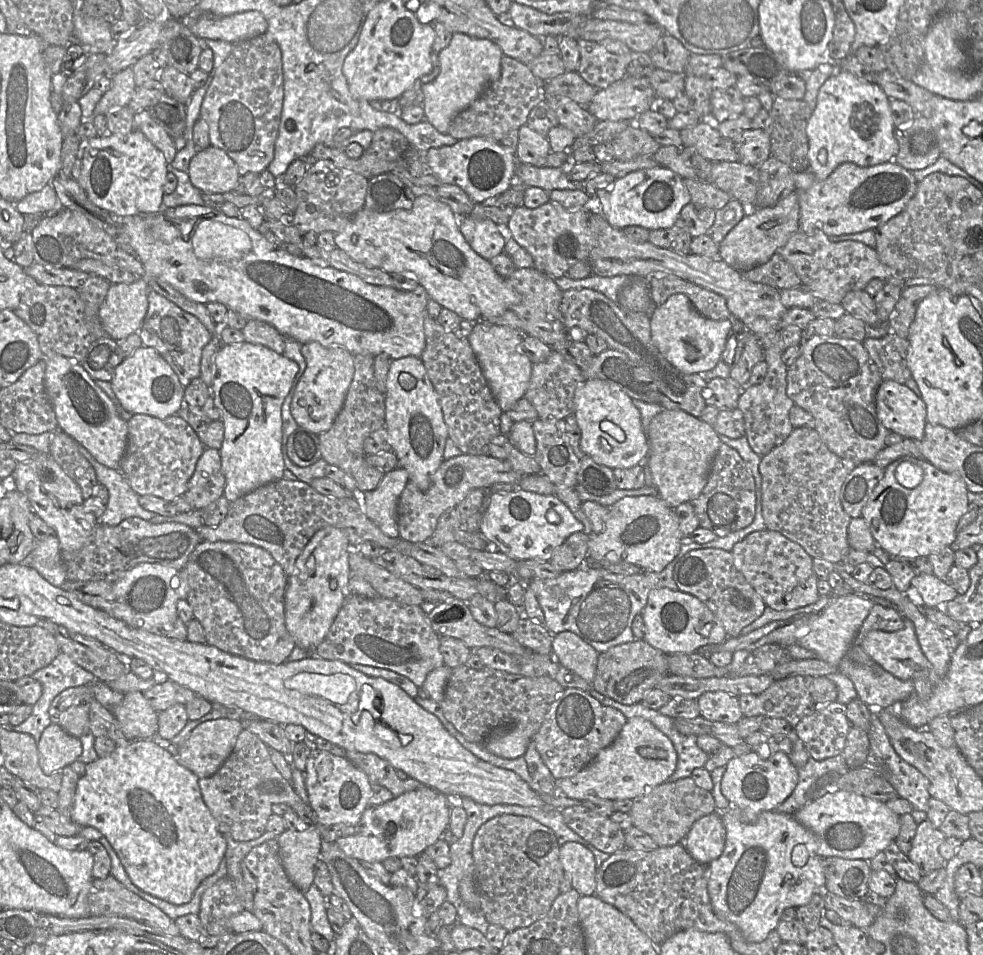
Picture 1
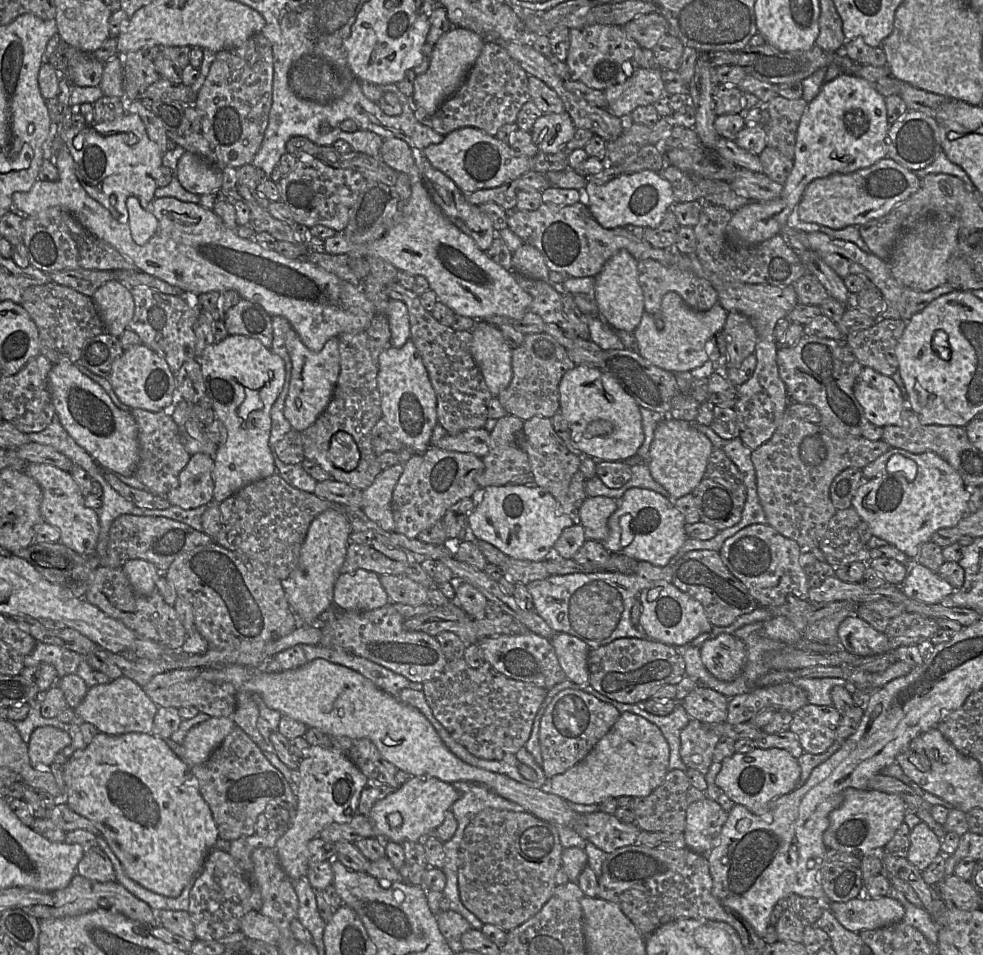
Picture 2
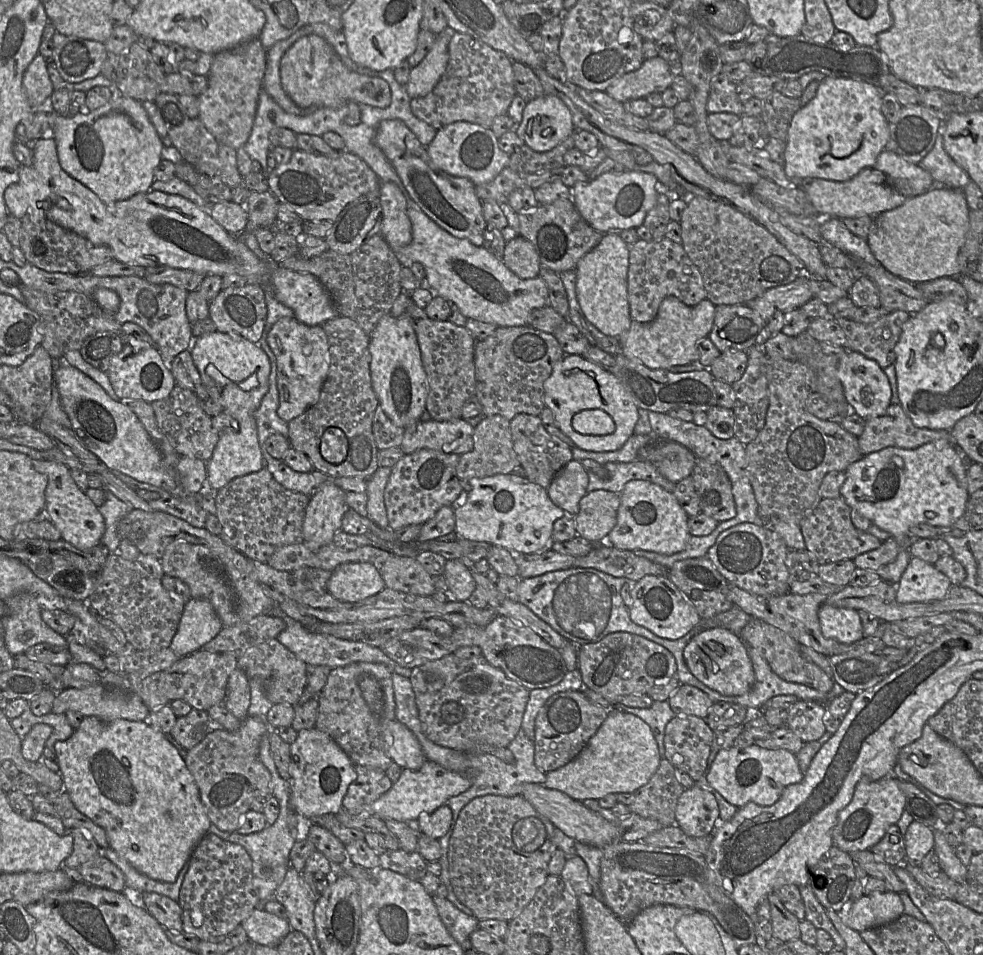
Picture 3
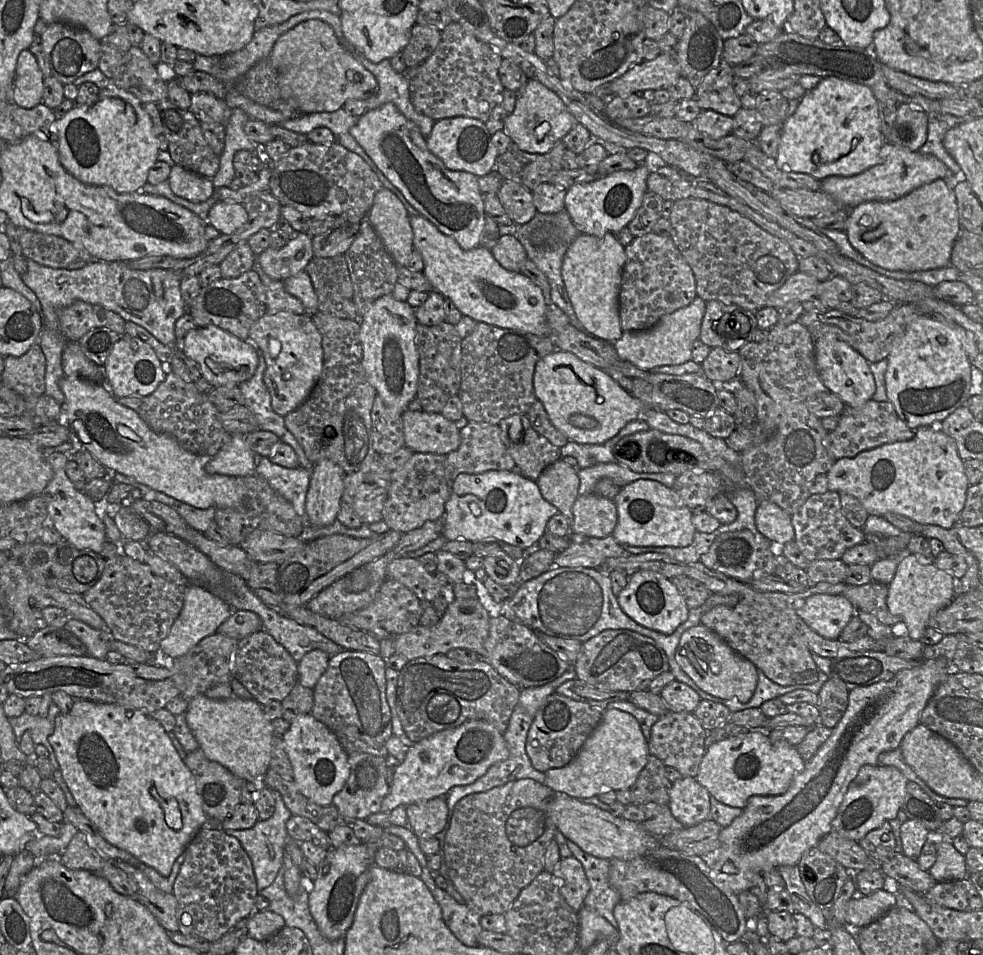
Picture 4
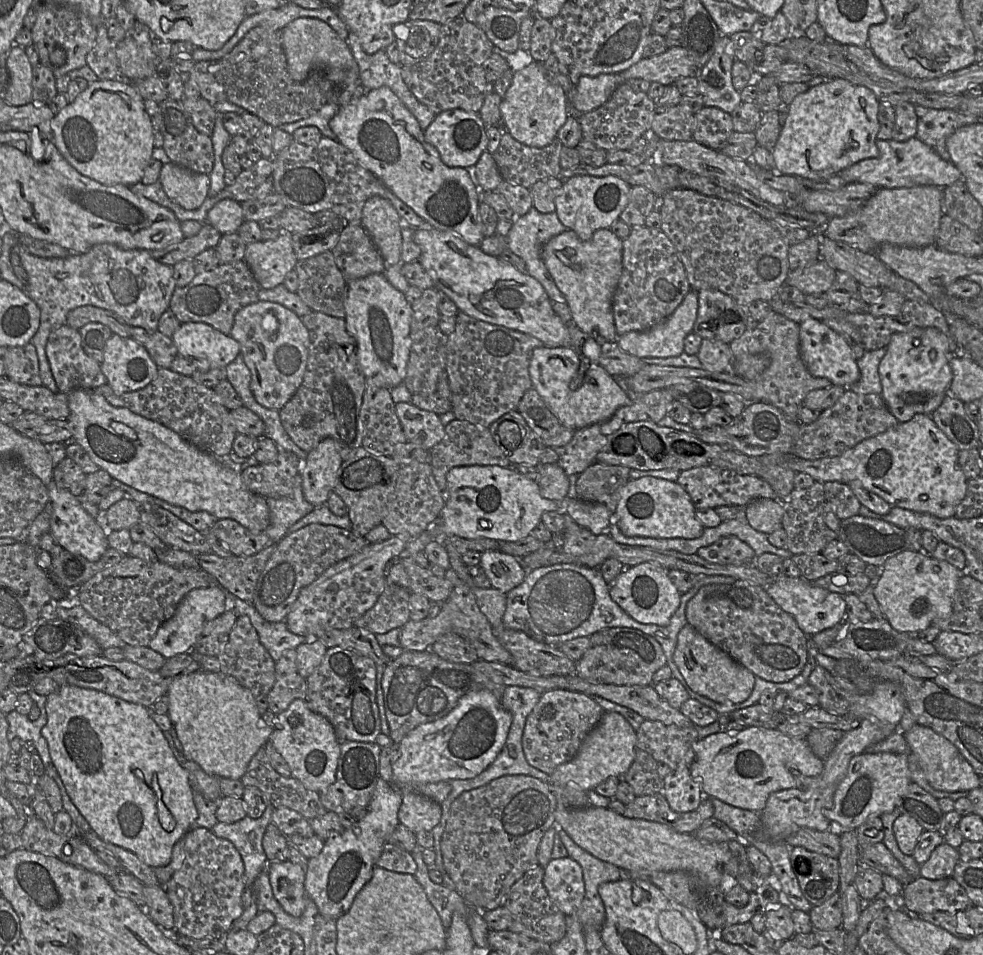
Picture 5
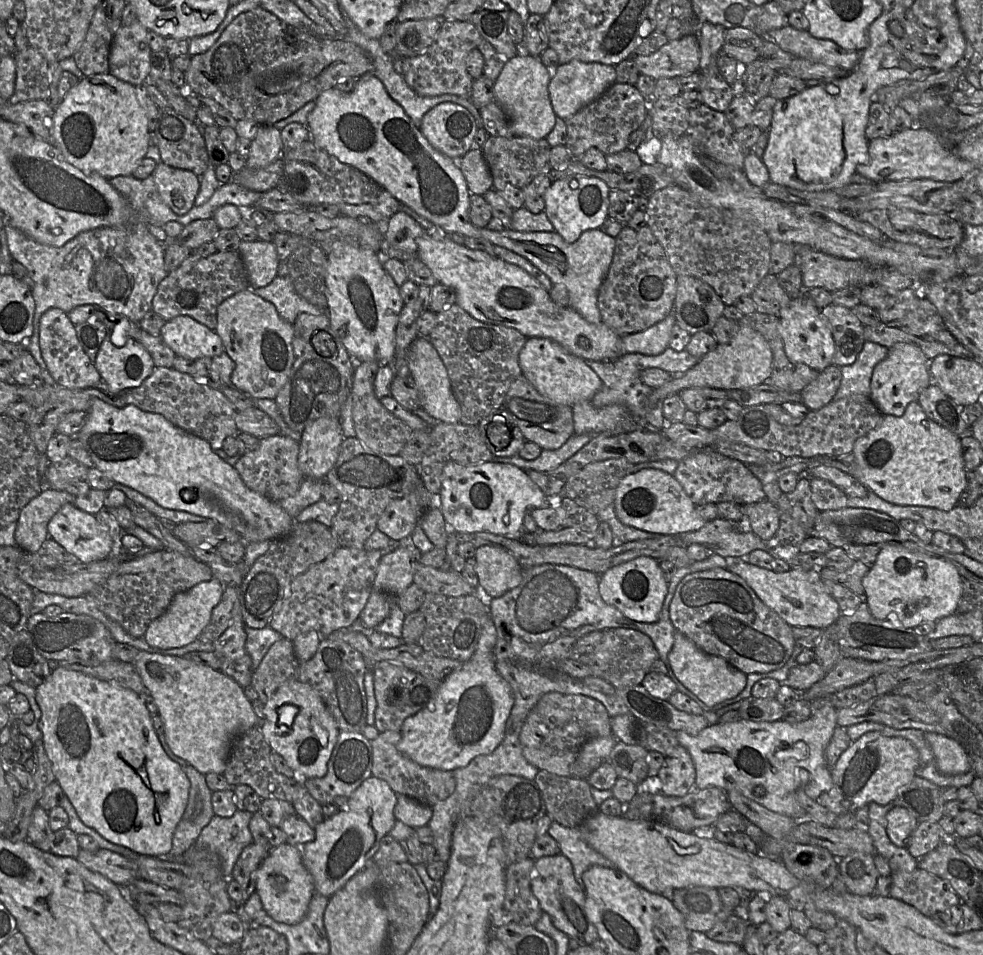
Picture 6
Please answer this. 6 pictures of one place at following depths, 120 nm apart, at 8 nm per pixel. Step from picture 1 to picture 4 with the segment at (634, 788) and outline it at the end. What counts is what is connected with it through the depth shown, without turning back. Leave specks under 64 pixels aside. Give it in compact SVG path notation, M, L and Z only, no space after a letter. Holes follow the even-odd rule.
M607 709L573 760L561 768L547 770L544 783L555 792L577 799L610 790L630 789L647 764L649 755L648 743L637 719L627 712Z

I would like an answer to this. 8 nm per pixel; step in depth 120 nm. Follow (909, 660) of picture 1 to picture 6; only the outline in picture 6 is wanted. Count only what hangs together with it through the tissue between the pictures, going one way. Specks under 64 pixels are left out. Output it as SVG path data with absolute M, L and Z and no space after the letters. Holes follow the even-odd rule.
M725 558L727 569L741 577L757 597L791 627L813 627L824 630L841 616L837 602L827 593L817 570L791 568L777 573L750 564L745 559Z

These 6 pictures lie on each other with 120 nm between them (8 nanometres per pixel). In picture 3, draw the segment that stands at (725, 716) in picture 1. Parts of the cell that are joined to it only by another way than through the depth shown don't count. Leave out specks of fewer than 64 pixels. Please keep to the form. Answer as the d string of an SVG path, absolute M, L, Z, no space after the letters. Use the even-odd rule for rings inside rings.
M681 684L667 701L677 716L694 715L703 719L714 704L706 693L688 684Z

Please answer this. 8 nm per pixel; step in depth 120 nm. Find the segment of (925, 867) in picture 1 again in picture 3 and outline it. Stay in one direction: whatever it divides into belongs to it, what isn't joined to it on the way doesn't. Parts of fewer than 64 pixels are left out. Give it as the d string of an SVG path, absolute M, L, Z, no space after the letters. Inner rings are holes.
M913 821L903 836L906 848L906 862L913 866L921 866L925 855L934 849L934 833L932 828Z

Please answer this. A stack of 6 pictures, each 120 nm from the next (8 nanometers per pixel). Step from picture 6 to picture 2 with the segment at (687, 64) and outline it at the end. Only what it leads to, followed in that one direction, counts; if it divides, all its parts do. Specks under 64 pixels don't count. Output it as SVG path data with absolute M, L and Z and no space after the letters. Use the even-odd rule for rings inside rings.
M640 68L624 83L611 86L603 92L607 100L606 110L618 118L629 117L635 108L653 105L667 96L660 68Z

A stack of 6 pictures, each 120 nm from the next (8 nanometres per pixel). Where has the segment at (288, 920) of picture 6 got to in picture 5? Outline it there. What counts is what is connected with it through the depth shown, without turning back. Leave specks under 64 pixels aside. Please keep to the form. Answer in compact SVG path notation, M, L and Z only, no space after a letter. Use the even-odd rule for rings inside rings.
M289 860L268 862L268 874L275 899L294 917L302 915L306 905L305 870Z

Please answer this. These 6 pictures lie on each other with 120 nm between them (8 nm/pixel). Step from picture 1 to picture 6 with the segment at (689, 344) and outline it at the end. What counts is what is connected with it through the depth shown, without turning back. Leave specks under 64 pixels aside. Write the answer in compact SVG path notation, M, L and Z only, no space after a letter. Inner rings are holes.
M671 312L665 319L648 329L623 336L622 347L627 353L661 354L669 347L671 331L675 324L676 318Z

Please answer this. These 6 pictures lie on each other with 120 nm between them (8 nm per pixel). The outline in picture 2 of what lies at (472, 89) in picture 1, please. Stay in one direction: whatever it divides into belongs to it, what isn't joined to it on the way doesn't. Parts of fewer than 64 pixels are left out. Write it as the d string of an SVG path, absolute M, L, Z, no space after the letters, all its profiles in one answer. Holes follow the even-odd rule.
M452 27L434 45L428 70L416 76L411 97L415 107L423 109L427 114L434 114L440 106L461 86L469 70L480 55L485 39L468 29Z

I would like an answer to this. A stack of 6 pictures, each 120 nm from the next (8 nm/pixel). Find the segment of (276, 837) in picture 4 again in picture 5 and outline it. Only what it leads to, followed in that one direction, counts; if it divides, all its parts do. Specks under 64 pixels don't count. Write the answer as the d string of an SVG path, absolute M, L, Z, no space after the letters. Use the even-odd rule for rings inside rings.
M270 804L260 818L255 819L247 815L243 819L230 824L217 822L211 829L217 837L232 842L240 853L244 863L247 887L253 885L253 882L268 865L262 839L267 827L272 823L271 817L275 808Z

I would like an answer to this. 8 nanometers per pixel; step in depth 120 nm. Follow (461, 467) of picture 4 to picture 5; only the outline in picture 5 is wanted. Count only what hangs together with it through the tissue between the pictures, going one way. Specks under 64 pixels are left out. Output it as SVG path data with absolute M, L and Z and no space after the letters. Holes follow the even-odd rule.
M454 419L445 425L445 437L429 450L429 464L439 489L447 501L447 473L454 467L472 465L498 465L509 467L511 462L494 441L489 427L477 425L464 420Z

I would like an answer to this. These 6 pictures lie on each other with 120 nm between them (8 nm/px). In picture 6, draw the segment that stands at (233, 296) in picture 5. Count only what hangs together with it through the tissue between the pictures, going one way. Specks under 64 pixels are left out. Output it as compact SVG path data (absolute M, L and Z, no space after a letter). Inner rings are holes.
M217 251L207 257L192 252L178 268L168 272L160 282L152 300L151 311L165 321L177 316L190 316L215 331L219 304L249 288L247 271L238 251Z

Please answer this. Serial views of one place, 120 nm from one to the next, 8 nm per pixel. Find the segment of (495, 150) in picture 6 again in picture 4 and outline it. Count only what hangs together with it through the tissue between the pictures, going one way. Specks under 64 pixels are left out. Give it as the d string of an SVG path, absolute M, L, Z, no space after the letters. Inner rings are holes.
M560 141L549 152L534 154L521 150L514 142L511 142L508 149L503 154L498 155L495 170L505 181L516 182L532 191L539 184L549 182L558 171L563 169L562 155L565 150L564 143Z

